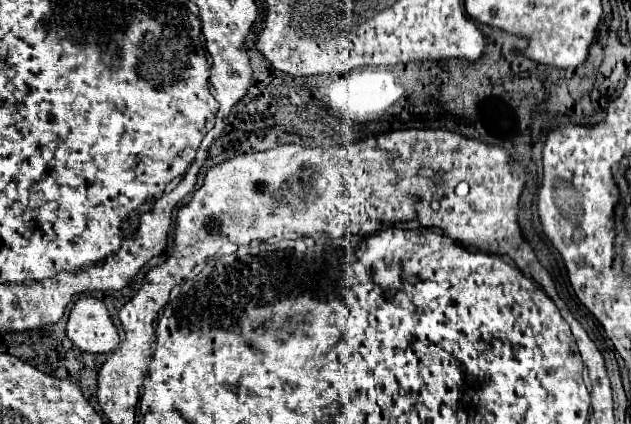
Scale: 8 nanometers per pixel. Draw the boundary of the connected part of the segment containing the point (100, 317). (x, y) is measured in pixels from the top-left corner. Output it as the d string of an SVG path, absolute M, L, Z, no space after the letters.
M80 297L74 303L66 335L80 351L88 353L110 353L120 343L120 335L106 307L94 297Z

